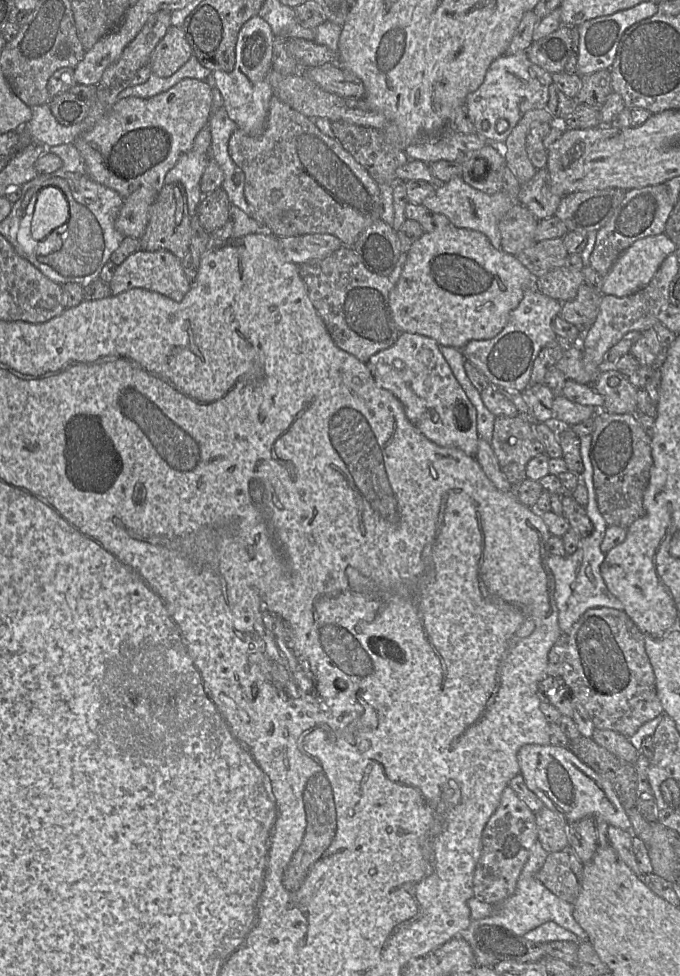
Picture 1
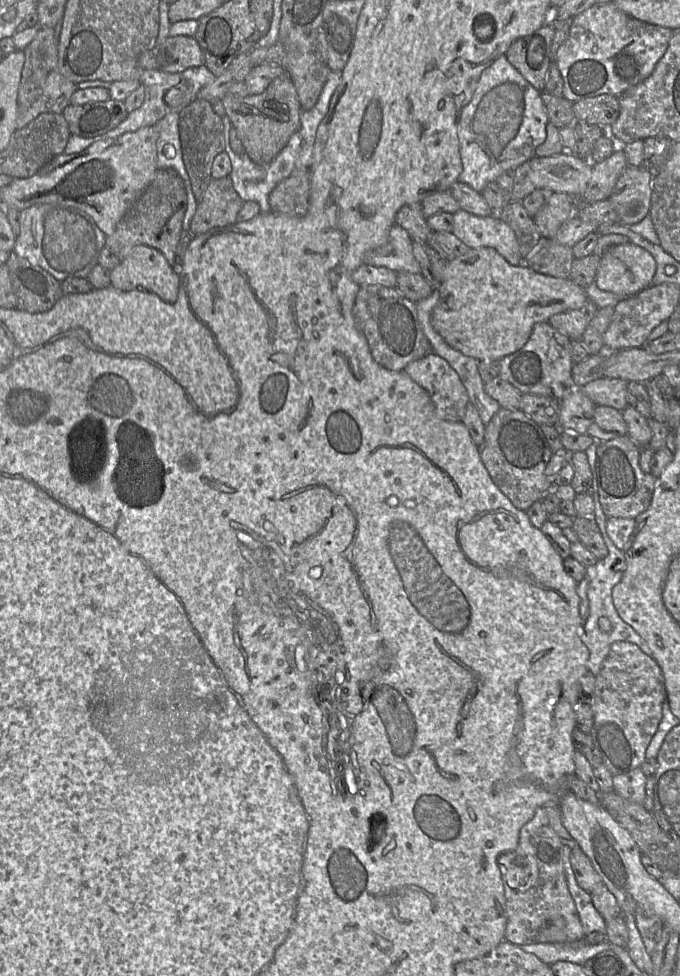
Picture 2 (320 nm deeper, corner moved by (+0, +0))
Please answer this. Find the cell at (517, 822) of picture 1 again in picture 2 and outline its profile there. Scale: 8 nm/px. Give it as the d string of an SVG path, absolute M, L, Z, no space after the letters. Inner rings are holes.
M538 808L533 818L520 830L519 845L514 852L524 857L528 865L528 881L517 889L511 888L507 881L507 868L515 854L505 852L497 859L501 872L505 895L507 925L505 940L518 946L534 942L538 931L549 922L563 918L568 940L577 941L584 938L583 928L576 910L574 900L568 889L563 861L562 843L559 836L549 824L549 818L543 808Z

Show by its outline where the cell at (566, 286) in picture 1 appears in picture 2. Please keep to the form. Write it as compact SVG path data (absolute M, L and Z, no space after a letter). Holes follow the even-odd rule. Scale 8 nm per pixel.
M591 300L578 310L571 310L551 316L550 325L571 340L580 340L598 308Z

